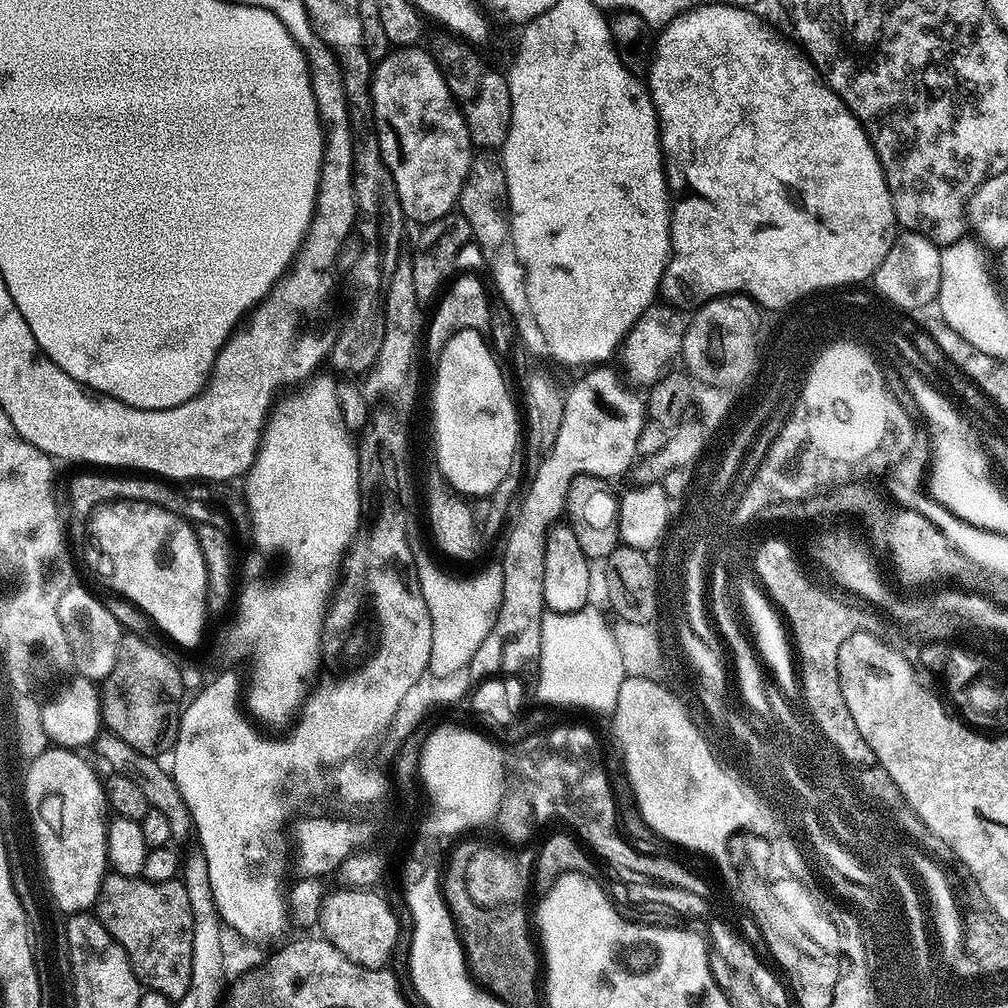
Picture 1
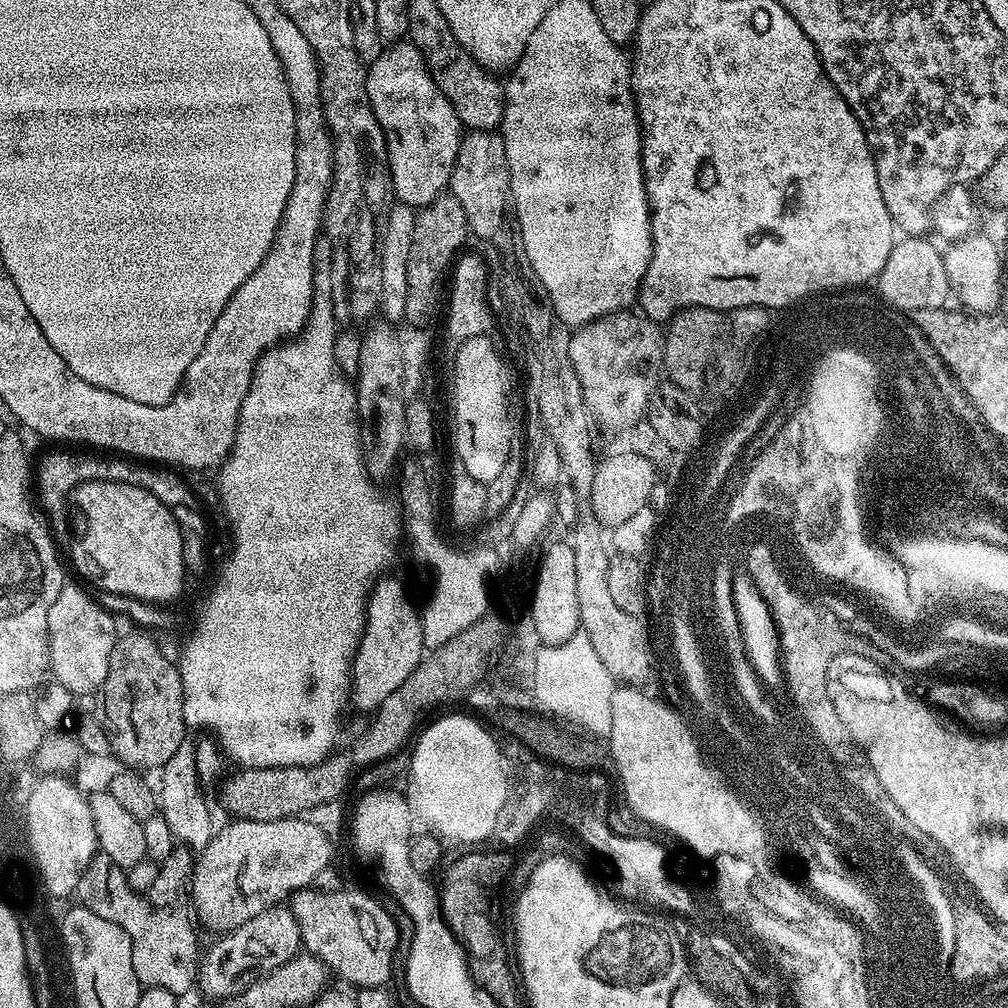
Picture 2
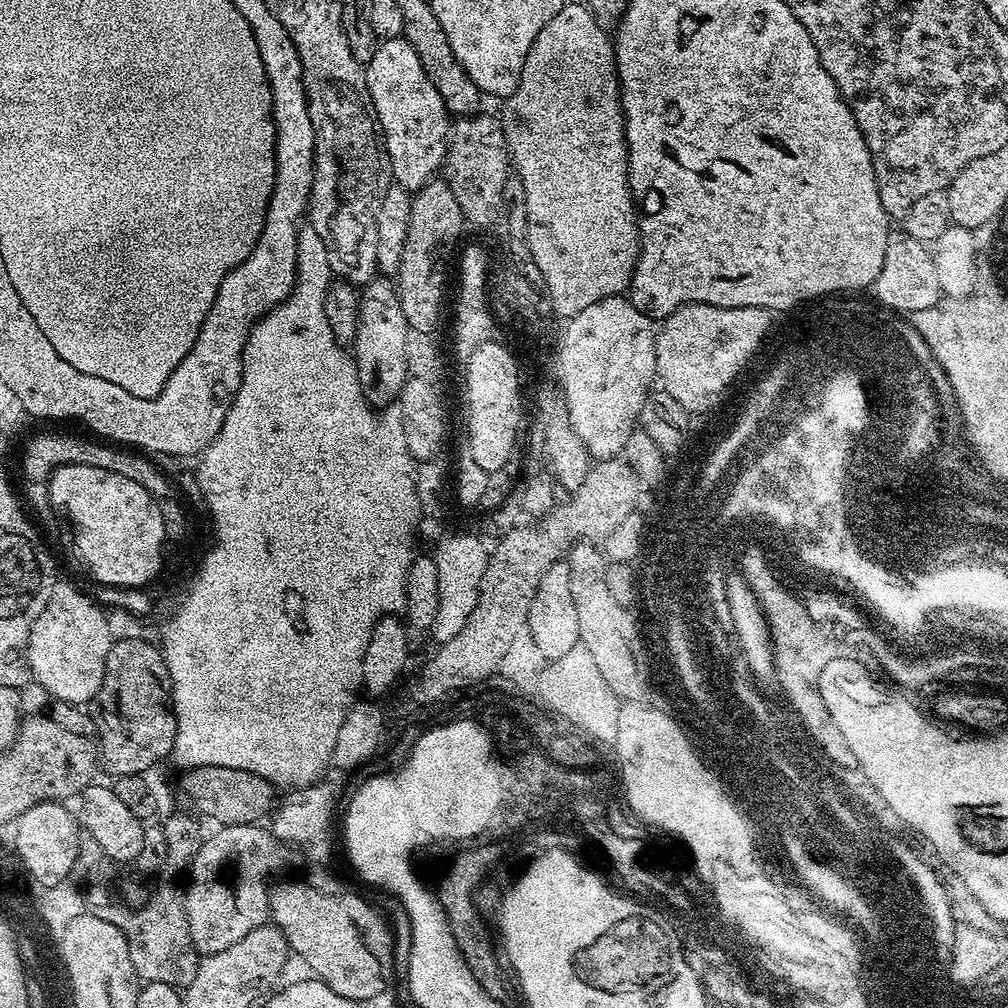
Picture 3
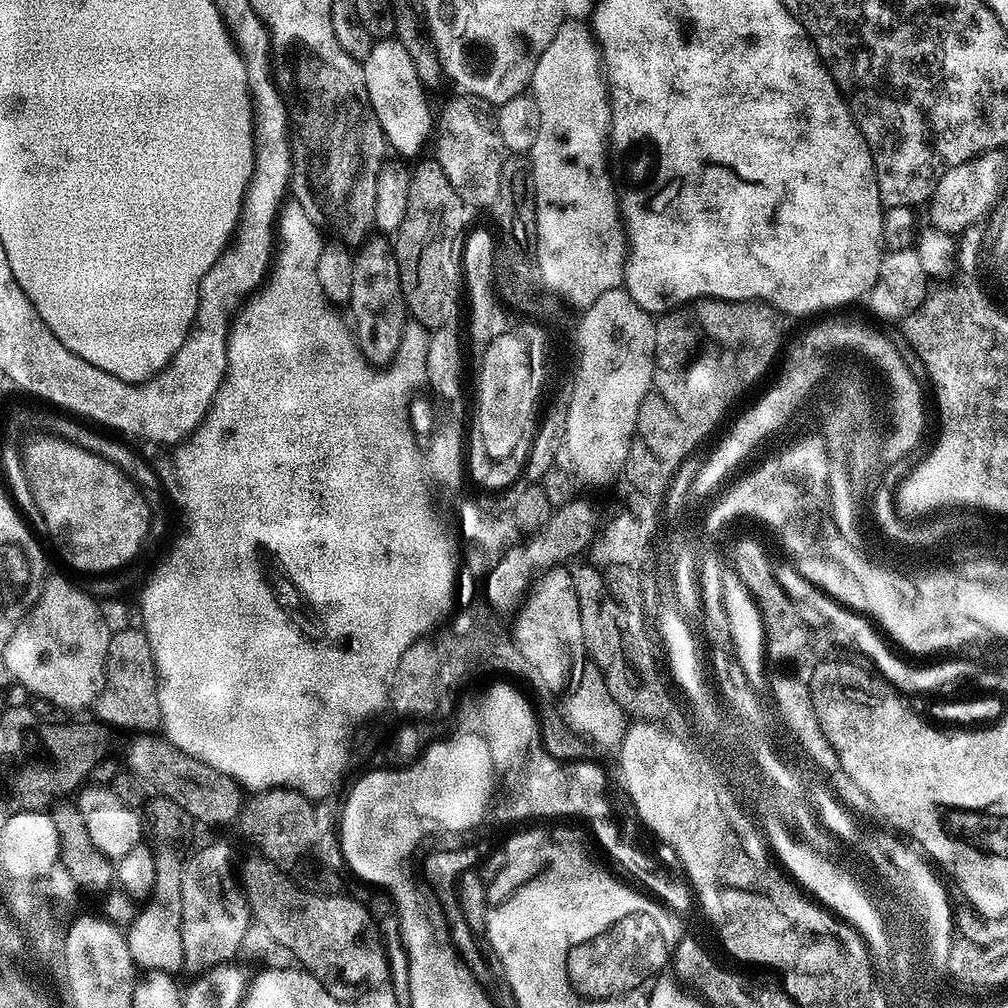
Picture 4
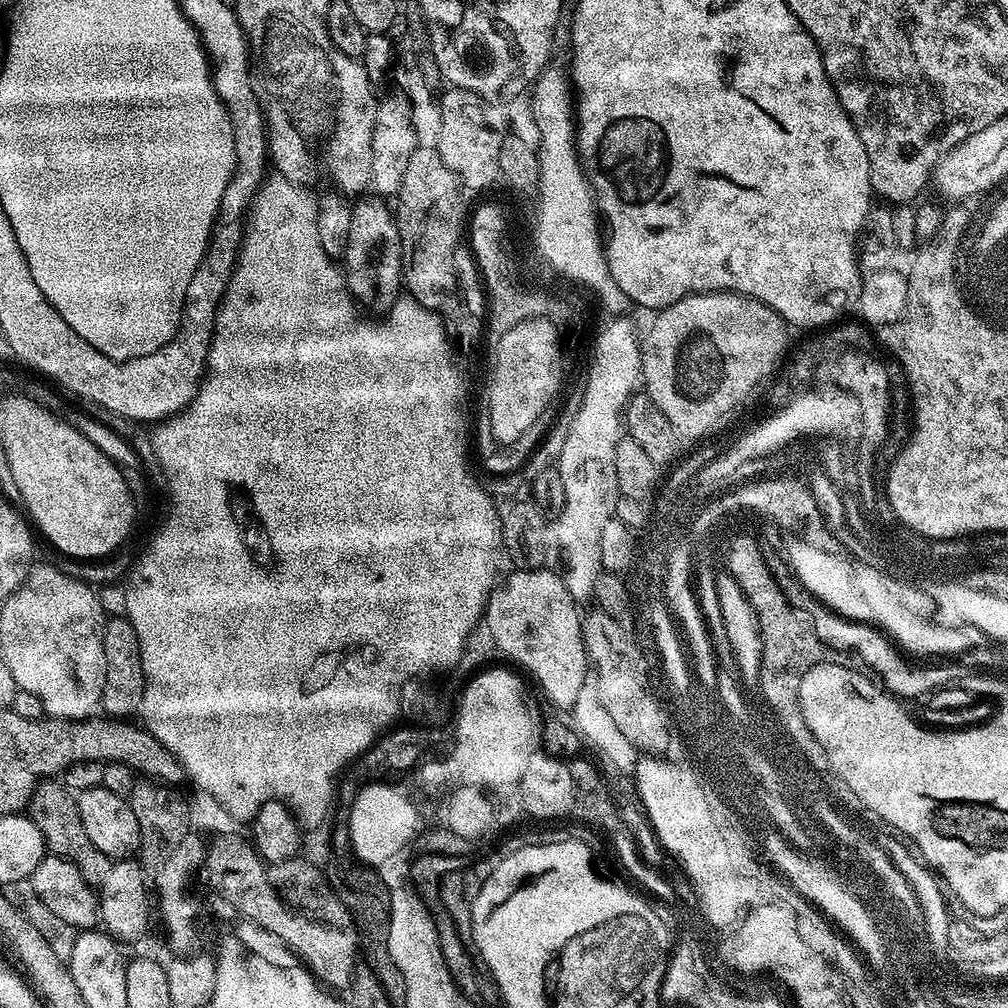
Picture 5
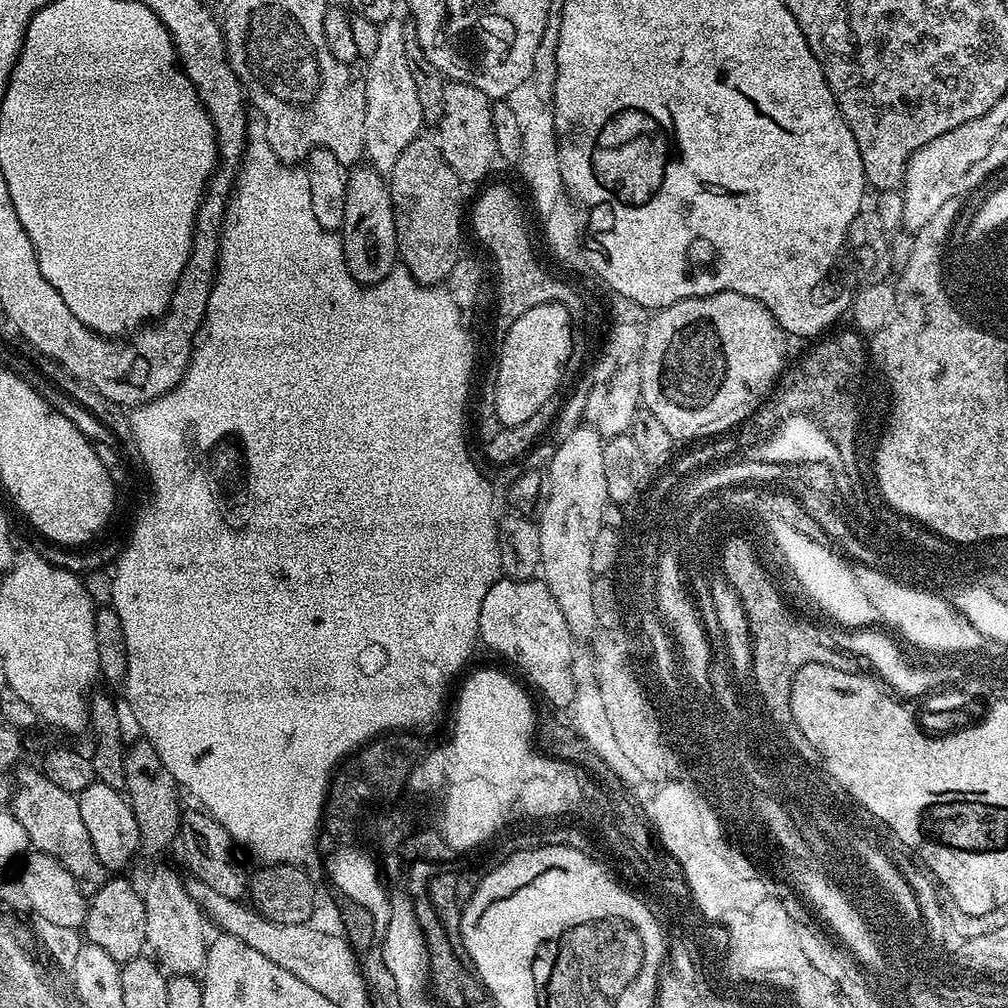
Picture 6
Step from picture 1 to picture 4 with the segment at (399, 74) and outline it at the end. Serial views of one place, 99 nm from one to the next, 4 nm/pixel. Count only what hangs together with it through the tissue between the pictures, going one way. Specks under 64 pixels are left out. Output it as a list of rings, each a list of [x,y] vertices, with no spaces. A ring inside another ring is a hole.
[[[380,38],[373,43],[370,50],[370,58],[362,61],[364,66],[364,77],[366,78],[366,94],[374,114],[384,131],[384,138],[389,149],[394,148],[401,157],[419,157],[420,147],[423,146],[427,136],[431,135],[434,126],[434,110],[428,106],[428,98],[423,83],[418,78],[418,70],[414,70],[414,58],[410,58],[406,46],[395,38]]]

